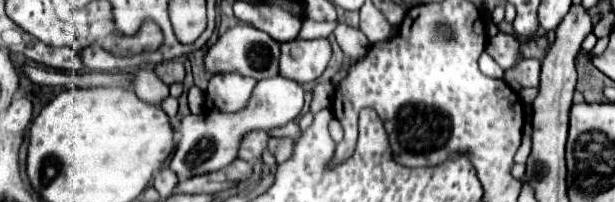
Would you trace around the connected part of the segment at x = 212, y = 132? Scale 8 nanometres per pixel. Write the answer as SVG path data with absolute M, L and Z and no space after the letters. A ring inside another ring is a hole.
M282 75L262 79L252 91L246 107L238 111L238 115L222 115L220 111L210 111L202 115L188 115L182 119L180 127L176 127L176 151L170 159L170 169L178 175L180 181L186 181L196 175L204 175L210 171L218 171L228 167L238 159L240 143L246 133L264 129L270 131L274 127L282 127L288 121L294 121L304 107L304 89L292 79Z

